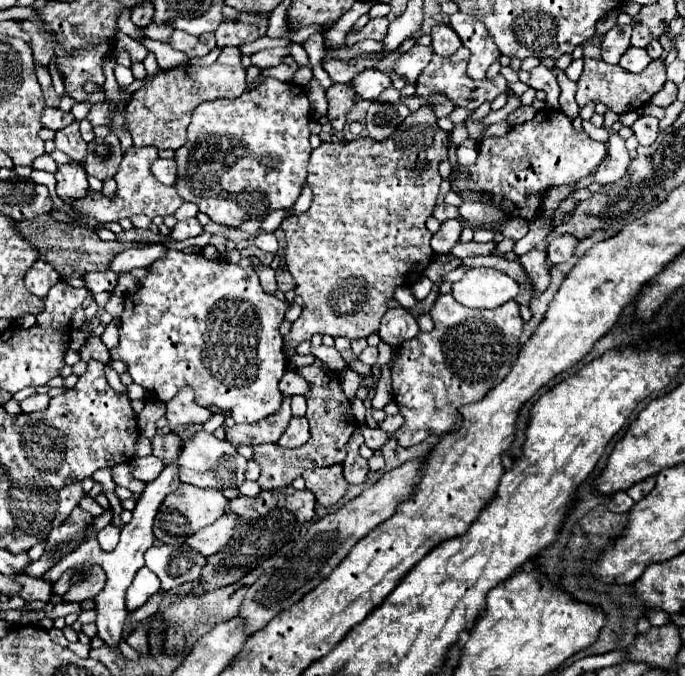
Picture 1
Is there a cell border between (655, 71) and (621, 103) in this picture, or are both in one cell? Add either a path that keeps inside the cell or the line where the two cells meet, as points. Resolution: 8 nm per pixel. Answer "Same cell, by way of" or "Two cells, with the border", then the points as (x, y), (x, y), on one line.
Same cell, by way of (634, 85)

